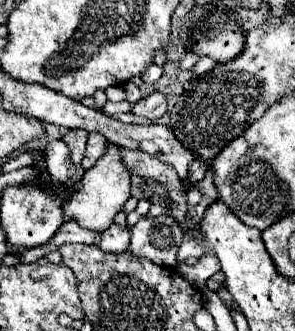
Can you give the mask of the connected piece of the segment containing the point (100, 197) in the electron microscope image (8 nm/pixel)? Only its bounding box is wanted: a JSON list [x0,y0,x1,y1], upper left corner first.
[64,143,130,233]

